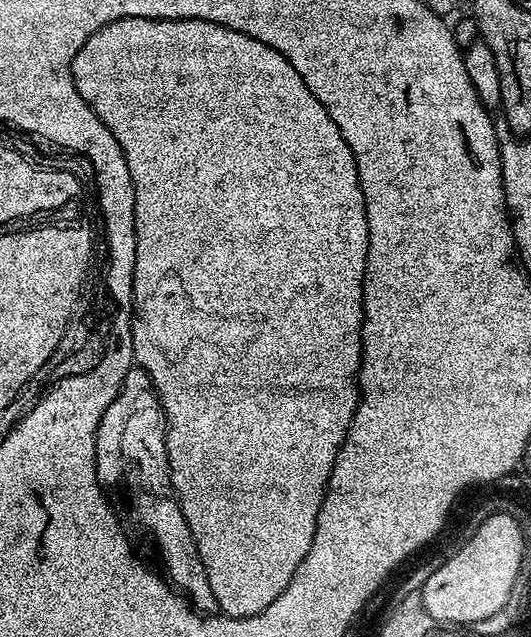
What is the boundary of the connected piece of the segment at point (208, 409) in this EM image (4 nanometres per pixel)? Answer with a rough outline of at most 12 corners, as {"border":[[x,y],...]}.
{"border":[[271,45],[75,53],[133,358],[217,602],[263,613],[353,411],[369,226]]}

